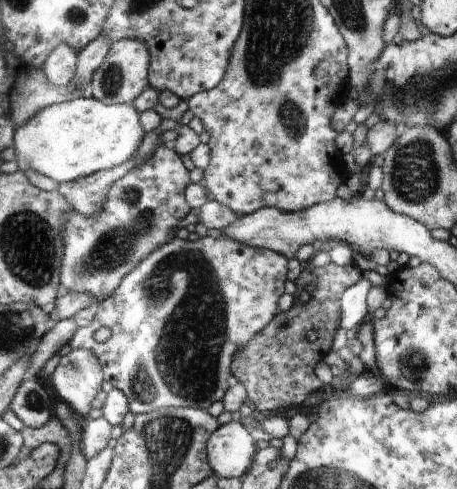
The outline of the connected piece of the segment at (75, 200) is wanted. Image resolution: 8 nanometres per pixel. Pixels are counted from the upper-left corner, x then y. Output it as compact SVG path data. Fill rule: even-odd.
M137 151L125 162L113 169L101 170L86 178L59 185L59 191L69 200L73 210L83 215L101 211L110 187L120 177L138 164Z

